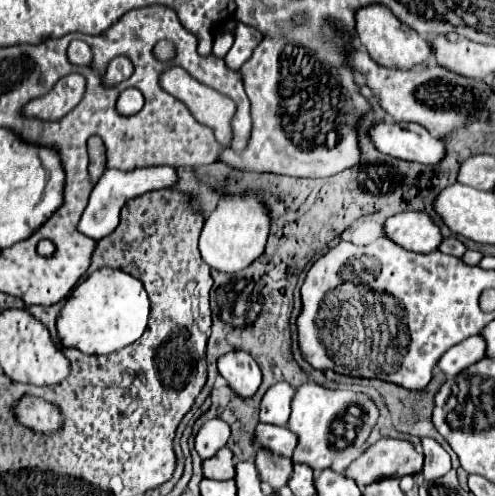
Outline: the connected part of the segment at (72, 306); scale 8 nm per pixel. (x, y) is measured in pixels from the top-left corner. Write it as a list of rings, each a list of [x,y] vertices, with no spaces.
[[[99,269],[79,283],[69,295],[57,319],[57,331],[63,347],[77,347],[83,353],[109,355],[137,341],[149,319],[147,291],[139,279],[117,269]]]

